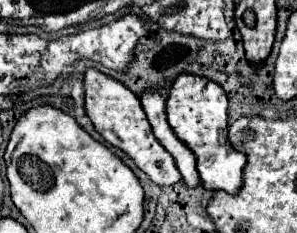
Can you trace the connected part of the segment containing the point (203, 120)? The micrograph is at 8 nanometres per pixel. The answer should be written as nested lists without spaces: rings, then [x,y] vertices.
[[[182,74],[182,78],[174,82],[166,100],[166,116],[170,128],[174,130],[176,138],[184,142],[196,156],[200,186],[210,192],[224,190],[228,194],[238,194],[238,190],[242,188],[242,170],[246,164],[246,156],[242,152],[236,152],[228,142],[226,108],[228,98],[224,90],[216,82],[192,74]]]

